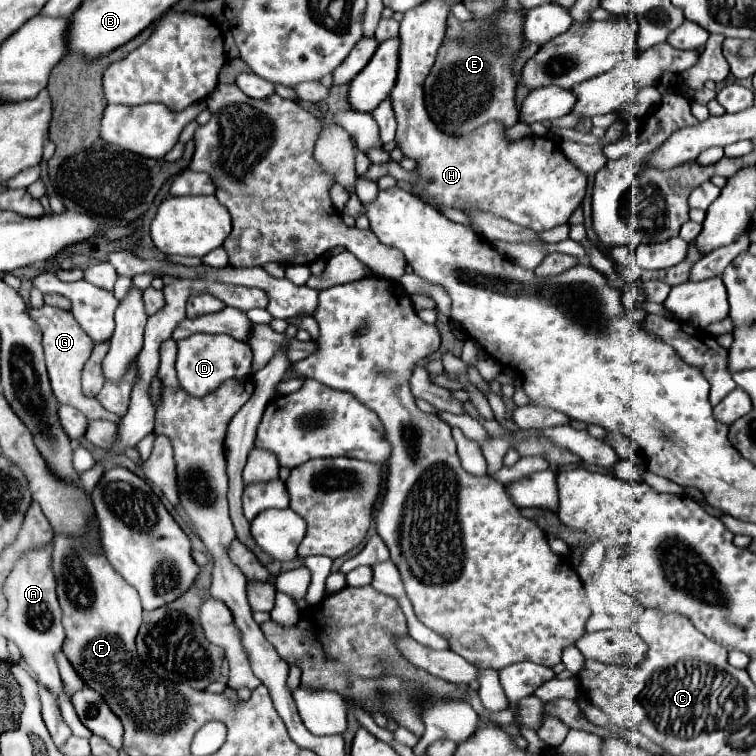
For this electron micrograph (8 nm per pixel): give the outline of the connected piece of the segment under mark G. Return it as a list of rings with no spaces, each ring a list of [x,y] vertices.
[[[44,305],[44,309],[34,309],[28,307],[28,315],[40,325],[42,329],[42,349],[44,349],[44,357],[46,357],[46,367],[48,367],[48,375],[50,375],[50,385],[54,391],[54,397],[64,403],[64,405],[74,405],[78,411],[82,411],[88,420],[106,419],[114,423],[118,423],[119,417],[106,409],[102,409],[96,399],[86,399],[80,391],[80,375],[84,369],[84,363],[88,361],[94,341],[86,335],[86,331],[76,323],[76,319],[72,317],[70,311],[58,309],[58,307],[50,307]]]

